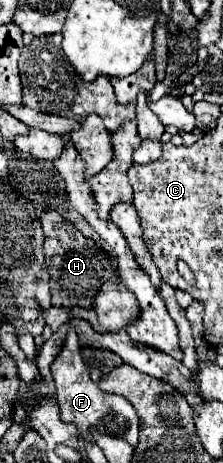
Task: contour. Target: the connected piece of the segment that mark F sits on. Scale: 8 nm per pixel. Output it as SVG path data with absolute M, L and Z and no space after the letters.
M70 329L66 333L66 341L62 351L58 353L58 357L54 359L54 363L50 365L54 383L56 383L56 393L58 393L58 405L60 405L60 419L64 423L74 423L80 431L82 437L90 435L90 429L98 427L100 431L104 431L106 435L112 437L126 437L128 443L136 445L138 443L138 415L134 411L134 407L120 395L104 395L98 385L90 379L82 353L80 353L80 345L76 339L76 333Z

